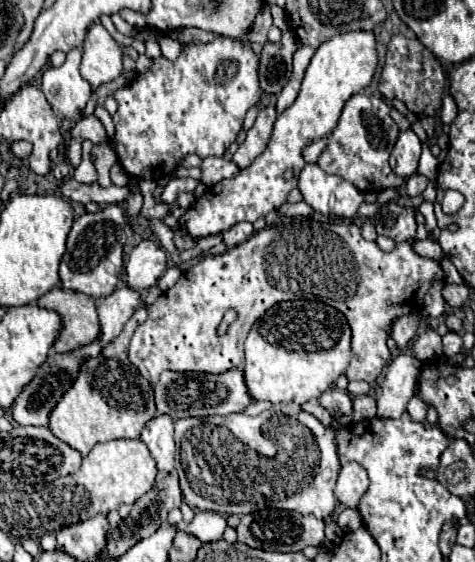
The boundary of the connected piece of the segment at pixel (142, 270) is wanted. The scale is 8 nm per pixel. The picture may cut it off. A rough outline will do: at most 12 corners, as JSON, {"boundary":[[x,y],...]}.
{"boundary":[[141,241],[125,265],[127,285],[149,289],[165,273],[165,251]]}

